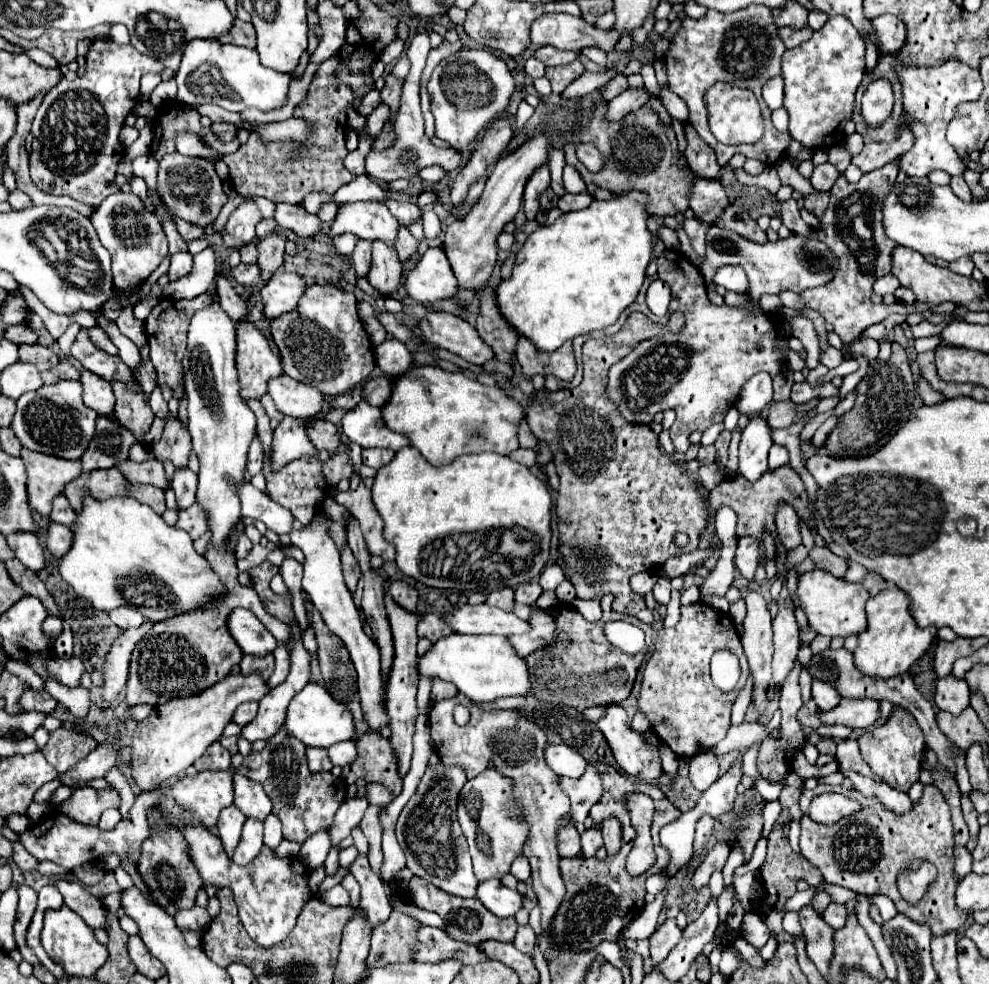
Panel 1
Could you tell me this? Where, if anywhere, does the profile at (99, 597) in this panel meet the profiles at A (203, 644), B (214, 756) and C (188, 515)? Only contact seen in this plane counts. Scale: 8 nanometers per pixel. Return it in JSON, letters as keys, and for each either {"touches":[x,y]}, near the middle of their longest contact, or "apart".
{"A":{"touches":[206,603]},"B":"apart","C":{"touches":[185,531]}}

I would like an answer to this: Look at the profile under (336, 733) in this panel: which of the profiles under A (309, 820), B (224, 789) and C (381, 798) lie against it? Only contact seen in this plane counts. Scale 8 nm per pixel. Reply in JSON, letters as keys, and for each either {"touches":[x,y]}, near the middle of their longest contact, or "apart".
{"A":{"touches":[294,736]},"B":"apart","C":"apart"}

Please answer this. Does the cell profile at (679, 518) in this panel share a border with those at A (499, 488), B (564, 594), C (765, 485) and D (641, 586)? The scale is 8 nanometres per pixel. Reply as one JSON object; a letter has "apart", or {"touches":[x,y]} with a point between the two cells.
{"A":{"touches":[552,507]},"B":{"touches":[574,586]},"C":{"touches":[707,506]},"D":{"touches":[635,574]}}

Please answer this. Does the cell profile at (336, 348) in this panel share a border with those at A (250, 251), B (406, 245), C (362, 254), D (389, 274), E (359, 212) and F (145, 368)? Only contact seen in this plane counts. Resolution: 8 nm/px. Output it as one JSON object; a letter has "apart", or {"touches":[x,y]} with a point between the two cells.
{"A":"apart","B":"apart","C":"apart","D":"apart","E":"apart","F":"apart"}

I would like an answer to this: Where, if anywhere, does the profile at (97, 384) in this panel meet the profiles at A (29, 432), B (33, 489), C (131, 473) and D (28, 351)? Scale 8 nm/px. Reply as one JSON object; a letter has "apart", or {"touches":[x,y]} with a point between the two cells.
{"A":{"touches":[84,401]},"B":"apart","C":"apart","D":"apart"}

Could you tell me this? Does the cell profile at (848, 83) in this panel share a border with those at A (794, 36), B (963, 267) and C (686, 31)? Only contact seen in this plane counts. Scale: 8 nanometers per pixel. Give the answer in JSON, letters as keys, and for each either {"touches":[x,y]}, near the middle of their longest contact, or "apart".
{"A":{"touches":[802,42]},"B":"apart","C":{"touches":[781,61]}}

